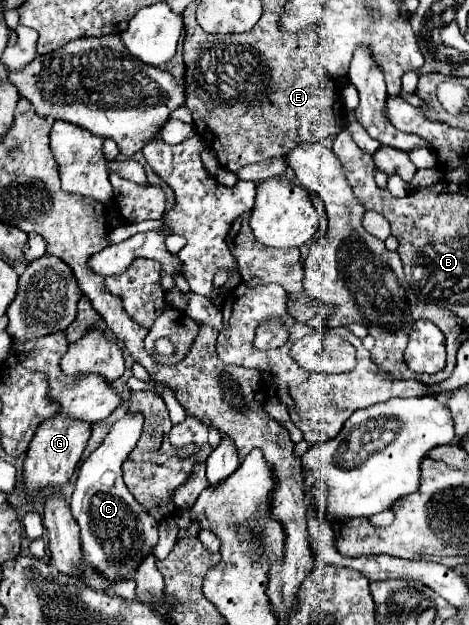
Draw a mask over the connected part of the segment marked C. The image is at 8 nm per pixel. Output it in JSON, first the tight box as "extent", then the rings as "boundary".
{"extent":[71,414,157,582],"boundary":[[[125,414],[117,420],[103,444],[83,462],[75,482],[75,492],[71,496],[71,514],[81,528],[81,550],[85,560],[109,582],[131,580],[133,572],[137,572],[139,564],[157,544],[157,520],[151,518],[139,502],[135,502],[133,494],[129,494],[121,470],[123,460],[139,440],[141,428],[141,414]]]}

